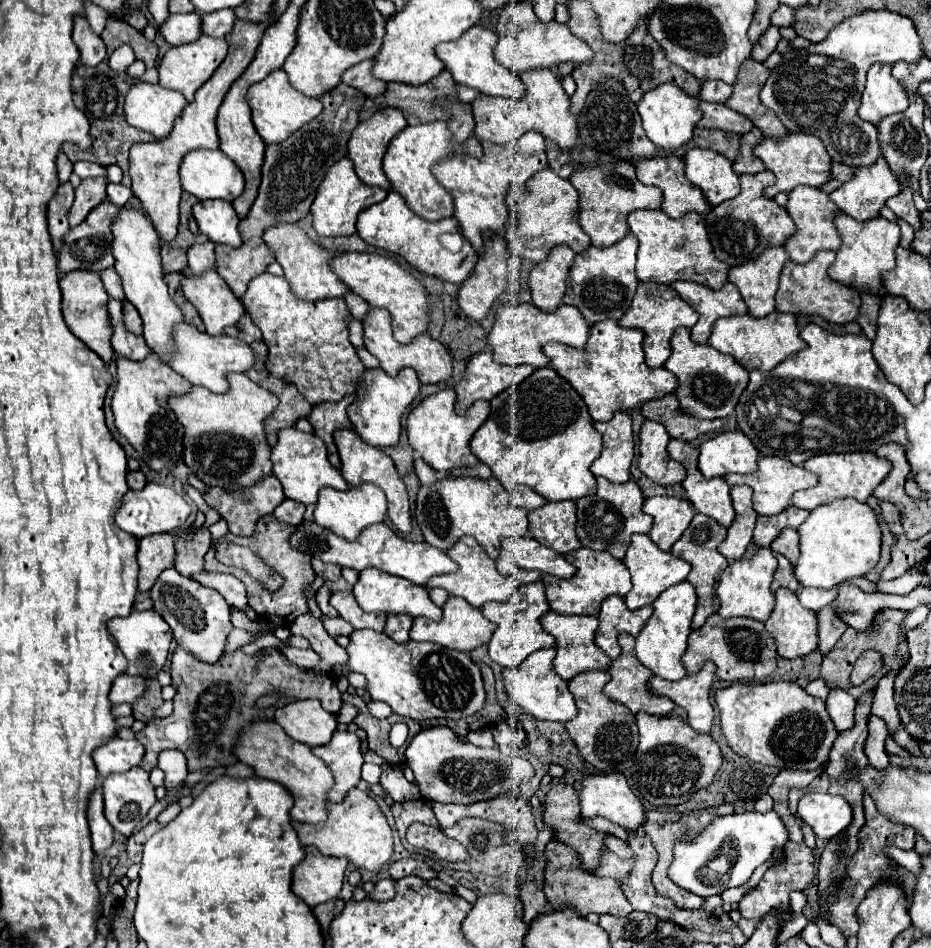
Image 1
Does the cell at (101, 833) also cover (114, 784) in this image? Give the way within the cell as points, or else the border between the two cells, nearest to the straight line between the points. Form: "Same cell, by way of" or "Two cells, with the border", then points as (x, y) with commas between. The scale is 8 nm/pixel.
Two cells, with the border (101, 787), (103, 788), (104, 814), (106, 815), (108, 822), (110, 822), (112, 828), (114, 828), (115, 831)

